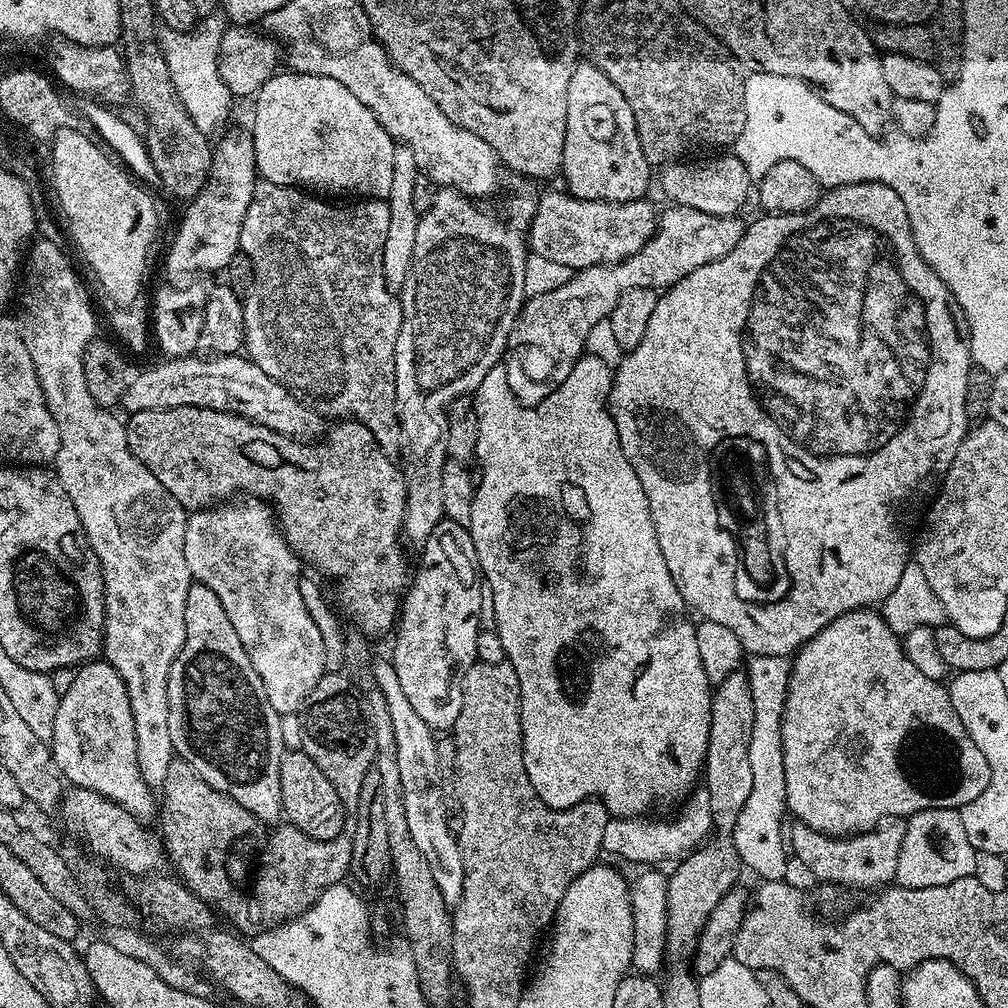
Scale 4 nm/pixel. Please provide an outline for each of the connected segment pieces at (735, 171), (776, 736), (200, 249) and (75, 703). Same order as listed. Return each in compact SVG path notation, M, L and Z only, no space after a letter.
M716 154L713 156L716 156L713 160L704 160L701 164L673 162L663 165L658 172L660 188L672 199L669 201L673 205L702 210L702 214L736 216L739 213L739 208L748 200L748 184L750 185L748 171L734 154Z
M753 656L747 664L748 689L754 702L754 730L750 733L750 767L754 786L746 797L746 806L742 806L738 814L738 822L734 822L730 839L747 871L749 868L754 875L760 876L761 881L783 880L789 875L790 848L786 843L786 824L784 826L788 803L786 766L782 766L782 716L792 665L786 656Z
M251 131L228 132L215 145L210 174L202 190L187 201L184 217L176 228L172 249L168 252L168 268L172 272L220 272L228 267L230 258L240 251L242 218L254 196L258 179L254 142Z
M97 658L79 665L71 676L72 681L69 682L68 689L63 689L60 698L58 714L54 718L54 734L50 741L52 757L61 776L69 785L102 794L107 800L120 804L126 811L141 814L140 812L146 811L151 804L153 807L154 796L140 774L130 694L126 694L126 686L118 670L114 670L114 666L110 666L107 660Z

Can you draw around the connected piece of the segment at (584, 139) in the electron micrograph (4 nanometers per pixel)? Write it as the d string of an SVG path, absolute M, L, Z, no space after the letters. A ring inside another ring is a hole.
M591 62L577 63L574 74L570 74L570 87L566 89L566 146L562 177L568 185L567 191L579 200L609 200L625 204L628 200L639 200L648 188L648 179L654 172L642 154L642 142L638 142L638 130L630 102L622 98L622 90L602 74Z

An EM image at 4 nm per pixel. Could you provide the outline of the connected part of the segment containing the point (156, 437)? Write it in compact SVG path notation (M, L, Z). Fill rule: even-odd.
M178 406L131 413L124 429L134 458L138 458L138 462L142 462L142 466L146 466L146 470L178 498L184 509L211 508L237 494L258 496L267 502L294 555L299 556L307 567L309 564L332 579L336 600L352 623L351 627L365 638L387 637L398 619L402 593L410 576L410 564L408 568L400 549L406 510L404 474L397 461L374 442L374 436L366 426L351 418L333 424L336 425L333 428L331 425L319 442L305 442L292 440L233 412Z

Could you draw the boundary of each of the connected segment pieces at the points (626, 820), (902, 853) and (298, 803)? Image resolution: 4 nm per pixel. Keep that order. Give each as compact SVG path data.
M700 786L687 797L683 805L684 812L677 814L673 820L648 820L639 816L622 816L610 818L602 829L602 849L628 864L640 866L664 866L667 860L679 862L685 856L699 848L709 839L713 831L712 811L708 805L708 790Z
M931 808L907 817L905 837L902 838L901 850L898 852L897 872L894 879L899 887L946 886L946 882L958 882L958 878L974 876L974 858L977 851L968 837L969 825L964 825L964 820L960 816L963 815L954 808Z
M285 750L280 755L280 786L282 792L283 819L315 840L333 840L345 831L346 813L342 806L342 798L338 798L338 790L318 766L303 750Z

